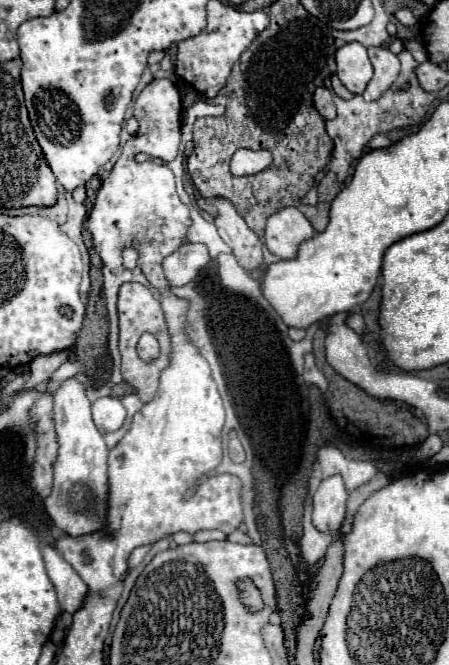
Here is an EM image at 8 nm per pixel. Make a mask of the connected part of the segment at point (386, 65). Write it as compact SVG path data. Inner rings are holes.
M371 47L369 49L369 59L373 63L373 79L367 83L367 89L363 91L365 101L375 101L381 97L397 79L399 75L399 59L393 55L387 47Z

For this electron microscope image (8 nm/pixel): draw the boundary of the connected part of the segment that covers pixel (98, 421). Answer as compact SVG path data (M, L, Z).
M103 397L93 403L93 421L101 433L117 431L125 421L123 397Z

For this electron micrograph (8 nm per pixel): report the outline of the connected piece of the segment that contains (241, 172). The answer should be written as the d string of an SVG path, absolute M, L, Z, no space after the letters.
M237 149L231 157L231 173L234 176L248 176L257 174L271 165L271 153L261 149L261 151L251 151L251 149Z

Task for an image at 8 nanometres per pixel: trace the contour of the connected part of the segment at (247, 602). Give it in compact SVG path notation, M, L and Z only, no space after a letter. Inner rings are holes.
M245 579L245 581L237 581L237 593L241 597L241 603L251 611L257 613L263 609L263 601L261 601L261 593L259 589L253 585L253 581Z

